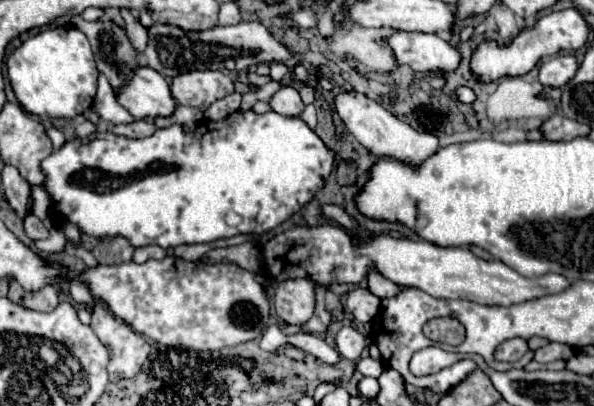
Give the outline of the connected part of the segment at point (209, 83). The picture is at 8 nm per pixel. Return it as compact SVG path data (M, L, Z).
M193 70L173 78L171 92L183 106L207 110L215 100L233 94L233 80L213 70Z

